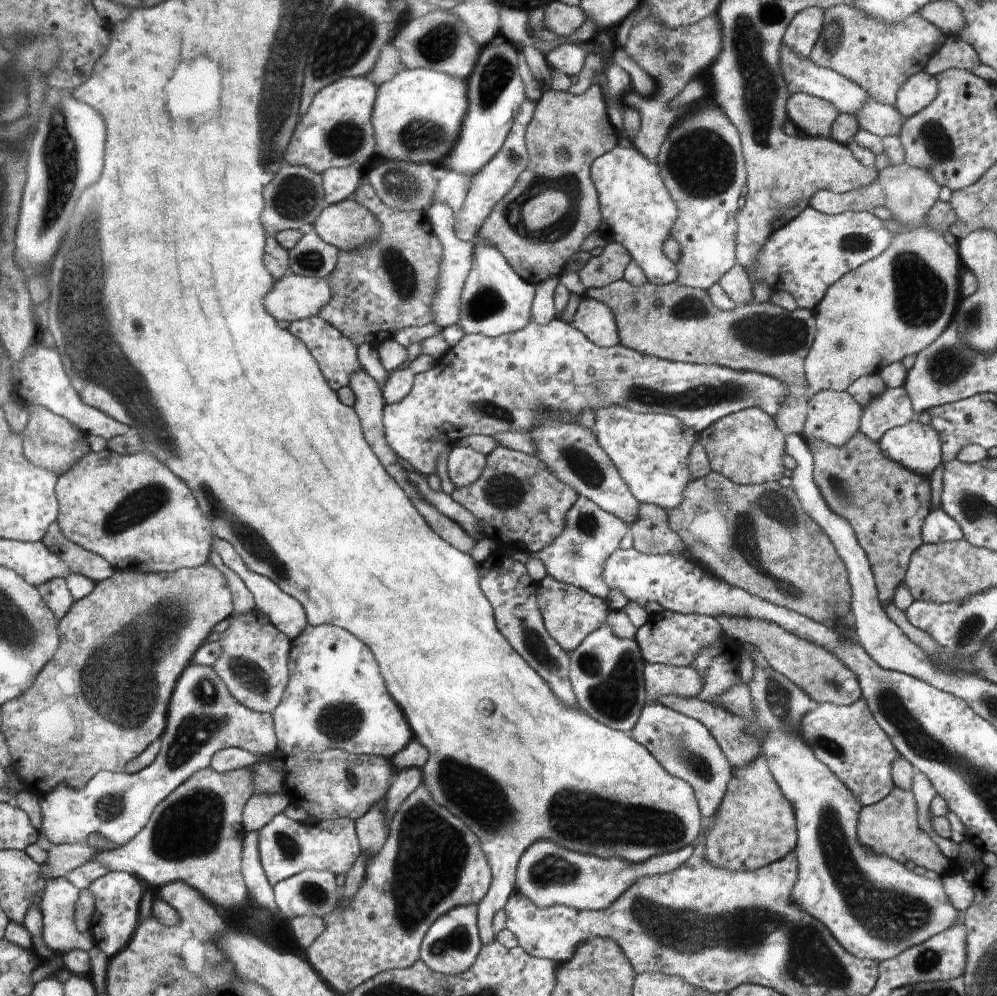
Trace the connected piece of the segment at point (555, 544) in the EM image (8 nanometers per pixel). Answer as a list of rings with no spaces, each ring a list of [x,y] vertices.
[[[581,497],[568,512],[562,535],[554,539],[544,550],[529,553],[506,548],[506,554],[510,554],[514,560],[523,565],[529,563],[533,557],[540,559],[547,574],[557,581],[586,589],[586,592],[593,593],[595,597],[606,599],[612,590],[609,588],[609,583],[604,580],[603,570],[610,555],[619,549],[624,534],[626,524],[622,519],[606,512],[601,506],[594,504],[593,500]]]

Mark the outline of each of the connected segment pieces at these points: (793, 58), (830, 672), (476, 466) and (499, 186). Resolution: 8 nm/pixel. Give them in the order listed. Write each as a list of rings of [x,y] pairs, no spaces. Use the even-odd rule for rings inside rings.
[[[790,47],[781,48],[780,65],[791,93],[804,93],[830,101],[838,109],[840,114],[846,113],[854,116],[860,114],[862,106],[870,98],[868,92],[862,86],[848,80],[845,76],[842,76],[842,73],[836,72],[830,67],[817,65],[809,56],[801,57]]]
[[[718,615],[715,619],[730,639],[739,640],[746,647],[758,647],[770,667],[789,677],[817,703],[851,705],[863,698],[858,676],[832,650],[794,636],[775,622],[740,615]]]
[[[454,447],[447,460],[449,476],[455,488],[468,487],[484,472],[488,456],[469,447]]]
[[[527,97],[524,107],[521,108],[521,114],[517,116],[504,146],[485,164],[478,174],[473,176],[462,210],[455,213],[454,230],[455,235],[460,240],[470,243],[475,235],[479,234],[479,228],[483,225],[485,218],[488,218],[488,215],[492,212],[493,206],[498,204],[500,199],[512,190],[516,181],[520,179],[522,172],[526,170],[529,163],[529,151],[525,141],[525,132],[528,130],[529,123],[532,122],[535,110],[536,102]]]

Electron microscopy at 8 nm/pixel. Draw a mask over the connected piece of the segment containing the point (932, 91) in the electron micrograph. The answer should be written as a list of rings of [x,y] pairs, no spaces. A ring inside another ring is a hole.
[[[920,71],[900,88],[895,107],[904,118],[910,118],[928,107],[938,94],[940,94],[940,86],[936,77],[926,71]]]

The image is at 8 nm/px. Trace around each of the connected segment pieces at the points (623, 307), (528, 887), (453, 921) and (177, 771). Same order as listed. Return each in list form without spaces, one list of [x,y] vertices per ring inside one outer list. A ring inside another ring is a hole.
[[[623,278],[606,287],[586,289],[583,297],[603,302],[608,308],[613,309],[617,327],[620,329],[620,344],[639,353],[671,361],[758,371],[781,380],[787,386],[789,399],[785,402],[785,407],[775,416],[778,428],[781,428],[787,436],[793,434],[802,436],[805,420],[808,418],[810,397],[804,362],[812,350],[813,340],[817,334],[816,314],[813,310],[797,307],[796,311],[790,311],[770,301],[763,303],[750,301],[748,304],[737,305],[729,311],[723,311],[712,302],[709,293],[704,289],[695,289],[676,281],[665,285],[646,282],[642,286],[637,286]]]
[[[540,839],[521,856],[516,872],[516,891],[540,908],[564,905],[576,910],[597,911],[609,907],[634,883],[645,876],[665,875],[676,871],[692,858],[694,844],[677,851],[653,856],[644,863],[631,863],[620,857],[600,858],[561,847],[550,839]]]
[[[474,905],[456,907],[438,918],[429,928],[421,944],[420,959],[434,972],[457,975],[473,966],[482,948],[477,907]]]
[[[214,664],[210,666],[189,665],[182,677],[182,684],[178,684],[177,691],[174,693],[169,712],[169,727],[161,741],[163,747],[156,762],[139,773],[102,771],[94,777],[94,780],[90,781],[86,788],[73,789],[68,785],[61,785],[54,792],[44,797],[44,813],[47,818],[44,824],[44,832],[48,834],[56,846],[87,843],[92,834],[101,834],[110,842],[124,847],[125,844],[132,842],[145,830],[157,808],[173,792],[176,792],[184,783],[188,783],[197,772],[204,771],[205,768],[212,766],[214,755],[218,751],[223,748],[238,747],[260,758],[274,754],[278,748],[273,716],[256,712],[238,701]]]

